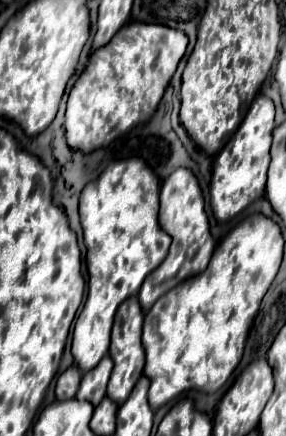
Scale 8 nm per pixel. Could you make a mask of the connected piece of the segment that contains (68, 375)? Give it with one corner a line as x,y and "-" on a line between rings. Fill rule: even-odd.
73,364
73,366
69,366
63,374
59,374
59,378
57,378
57,386
55,386
55,396
57,396
57,400
73,398
73,396
77,394
79,382
81,382
81,370

